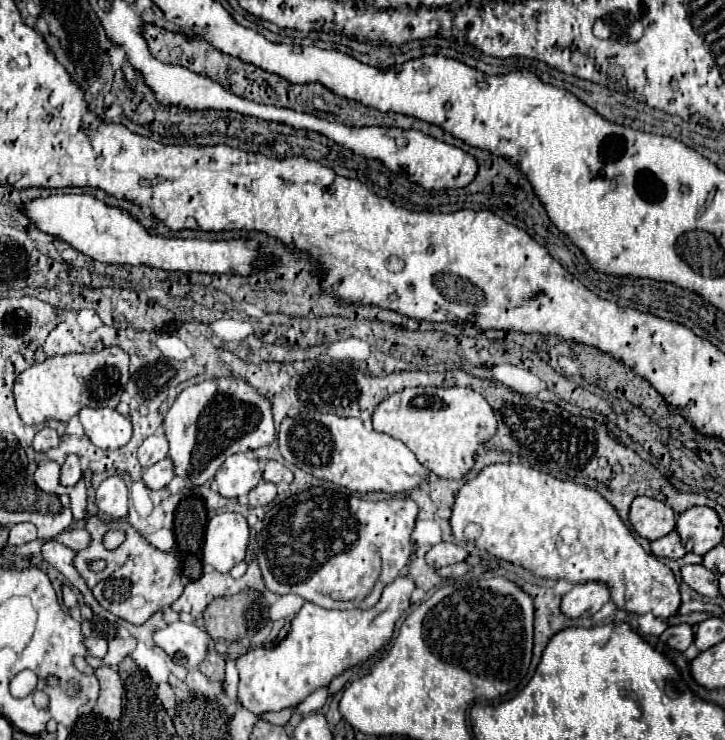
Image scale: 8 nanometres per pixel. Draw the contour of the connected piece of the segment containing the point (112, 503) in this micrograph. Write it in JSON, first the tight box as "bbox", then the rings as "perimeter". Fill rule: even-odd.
{"bbox":[95,475,127,519],"perimeter":[[[119,475],[107,477],[95,491],[95,503],[99,513],[121,519],[127,515],[127,487]]]}

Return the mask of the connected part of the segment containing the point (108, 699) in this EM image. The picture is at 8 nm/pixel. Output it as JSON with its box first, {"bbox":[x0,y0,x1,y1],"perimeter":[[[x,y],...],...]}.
{"bbox":[95,665,123,721],"perimeter":[[[103,665],[95,671],[99,683],[101,683],[101,695],[97,699],[97,711],[107,721],[115,721],[121,717],[121,697],[123,697],[123,685],[119,681],[119,675],[115,669]]]}

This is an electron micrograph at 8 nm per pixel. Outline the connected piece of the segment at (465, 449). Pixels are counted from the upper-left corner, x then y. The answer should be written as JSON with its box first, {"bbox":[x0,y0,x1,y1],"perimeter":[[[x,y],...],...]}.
{"bbox":[373,387,497,479],"perimeter":[[[415,387],[403,389],[389,399],[385,399],[373,413],[373,429],[379,433],[387,433],[399,441],[403,441],[425,465],[431,473],[443,479],[463,479],[475,465],[477,449],[487,443],[497,431],[495,409],[487,403],[487,399],[467,387]]]}

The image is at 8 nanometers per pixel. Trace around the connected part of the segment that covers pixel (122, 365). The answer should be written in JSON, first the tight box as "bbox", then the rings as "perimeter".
{"bbox":[15,347,129,425],"perimeter":[[[107,347],[99,353],[75,353],[45,359],[25,369],[15,381],[17,411],[25,425],[47,421],[67,423],[83,407],[115,409],[125,383],[129,381],[129,355],[121,347]]]}

